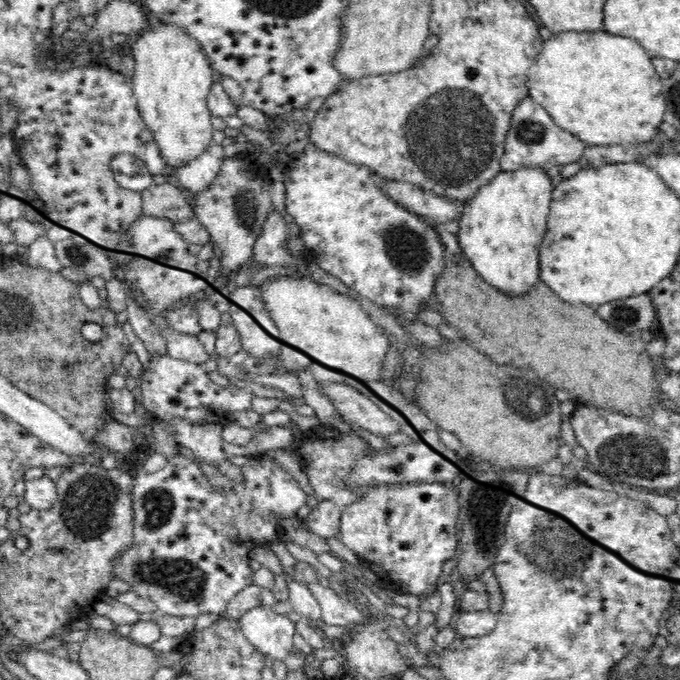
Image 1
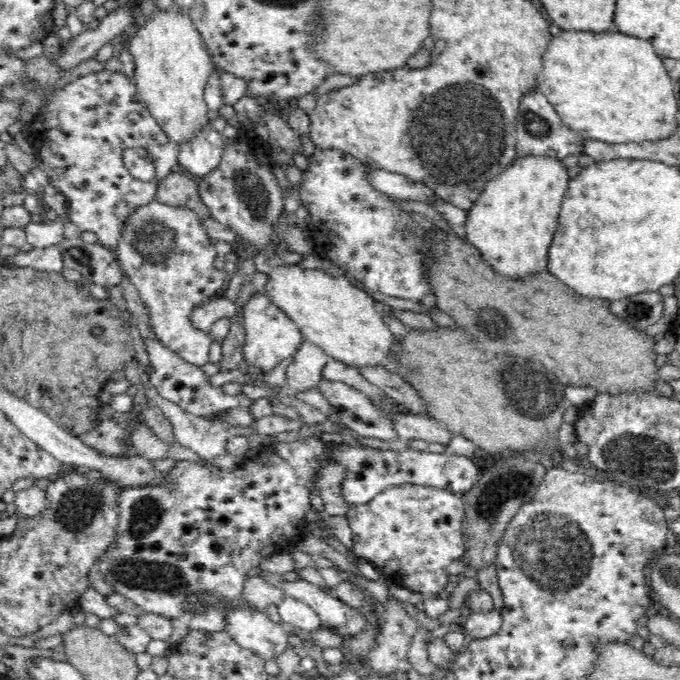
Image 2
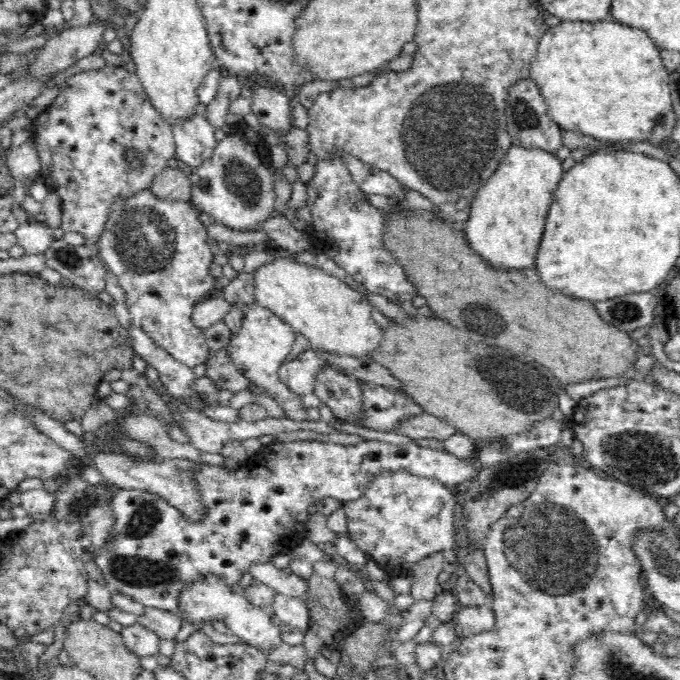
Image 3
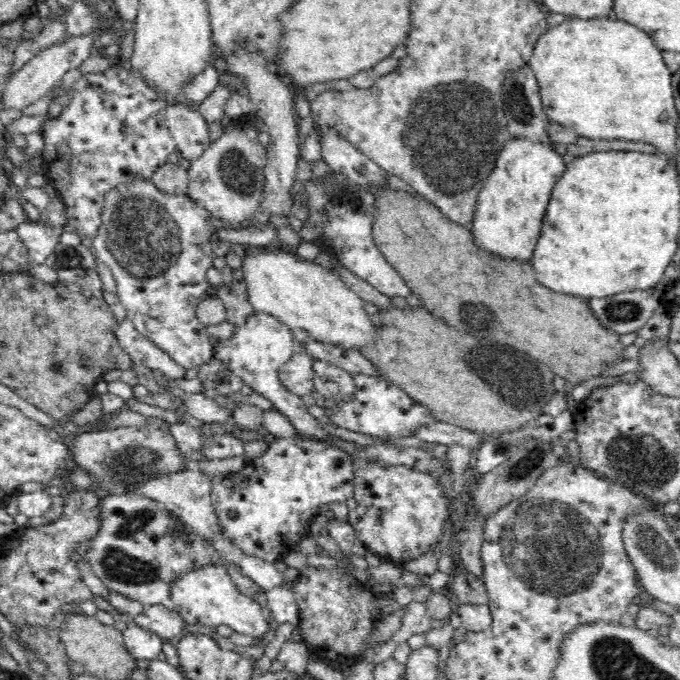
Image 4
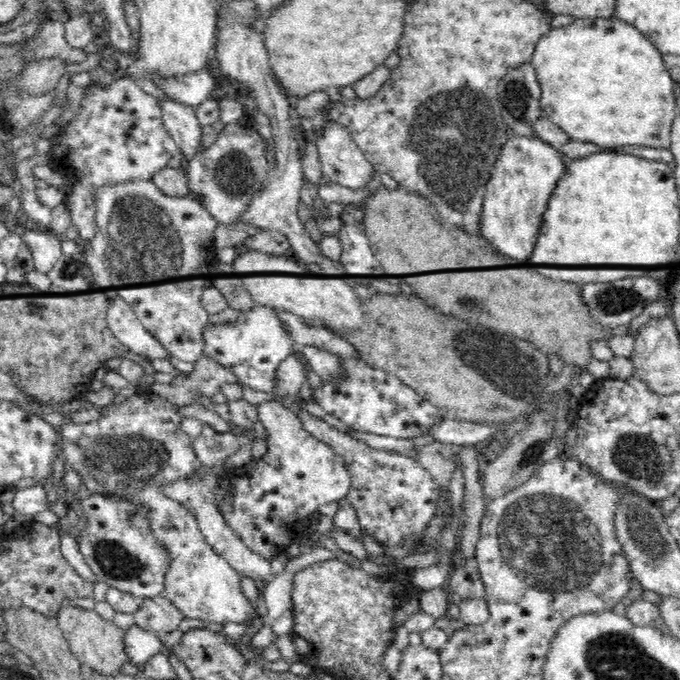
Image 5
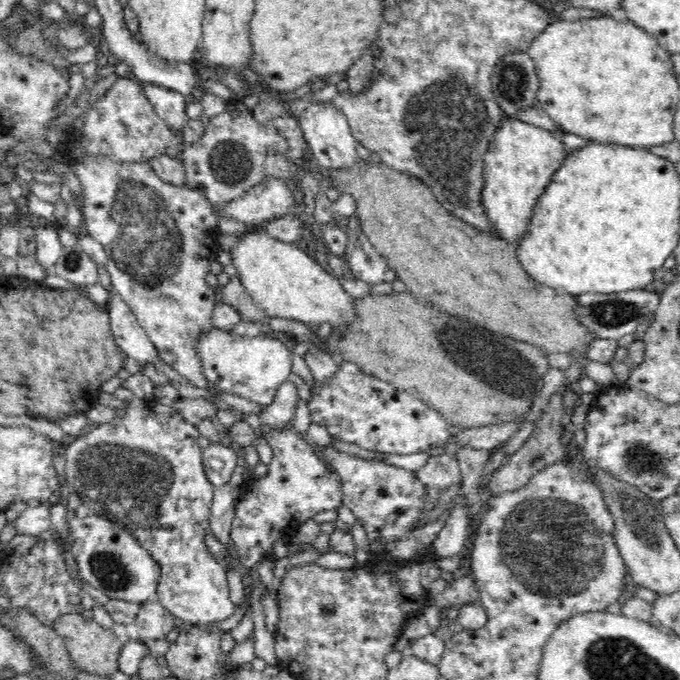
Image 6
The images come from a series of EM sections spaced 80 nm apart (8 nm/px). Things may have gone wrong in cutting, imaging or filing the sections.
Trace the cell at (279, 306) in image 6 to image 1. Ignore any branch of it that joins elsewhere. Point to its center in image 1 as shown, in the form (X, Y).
(332, 332)

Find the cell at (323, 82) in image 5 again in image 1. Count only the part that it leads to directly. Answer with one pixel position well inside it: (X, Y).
(388, 19)

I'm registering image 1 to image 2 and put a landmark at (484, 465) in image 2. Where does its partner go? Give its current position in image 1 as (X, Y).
(474, 468)

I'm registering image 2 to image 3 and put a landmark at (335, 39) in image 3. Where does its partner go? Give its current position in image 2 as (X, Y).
(338, 36)

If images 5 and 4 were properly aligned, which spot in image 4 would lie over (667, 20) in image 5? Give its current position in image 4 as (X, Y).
(667, 18)

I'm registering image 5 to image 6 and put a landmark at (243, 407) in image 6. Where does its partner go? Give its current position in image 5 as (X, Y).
(238, 388)

